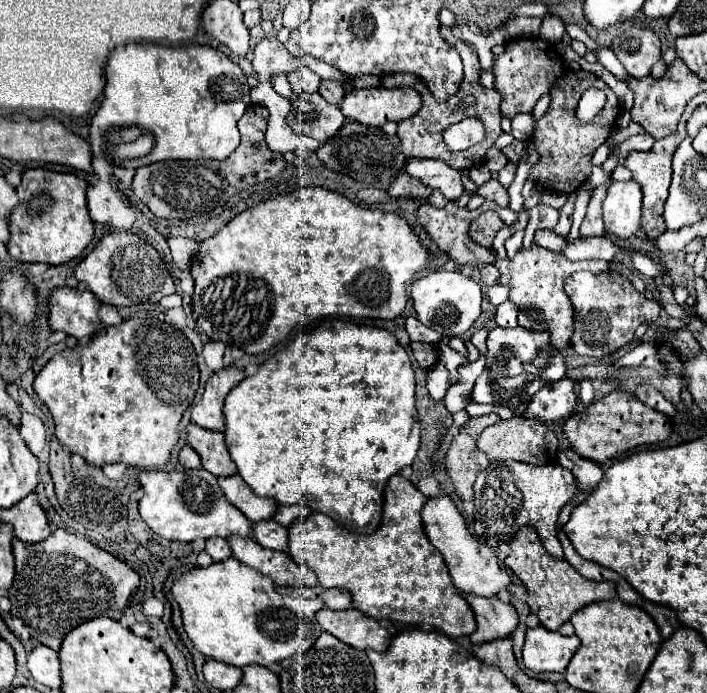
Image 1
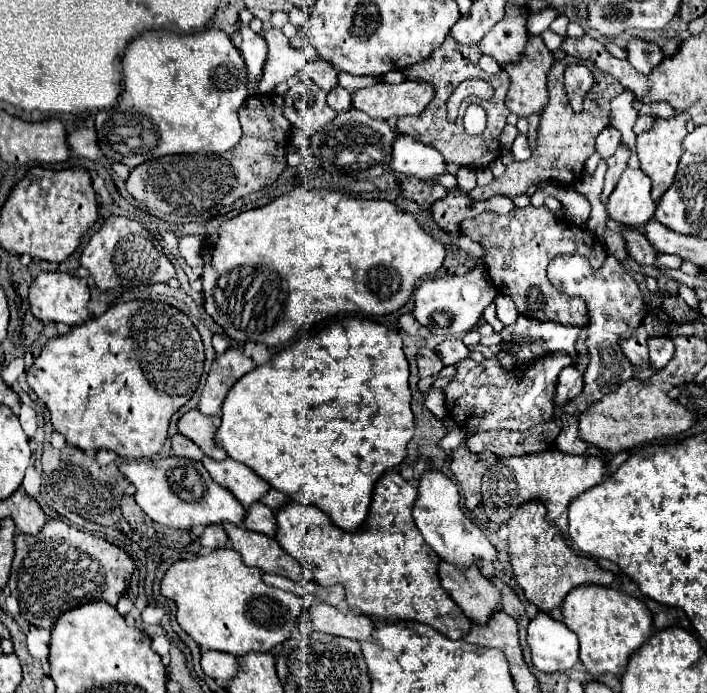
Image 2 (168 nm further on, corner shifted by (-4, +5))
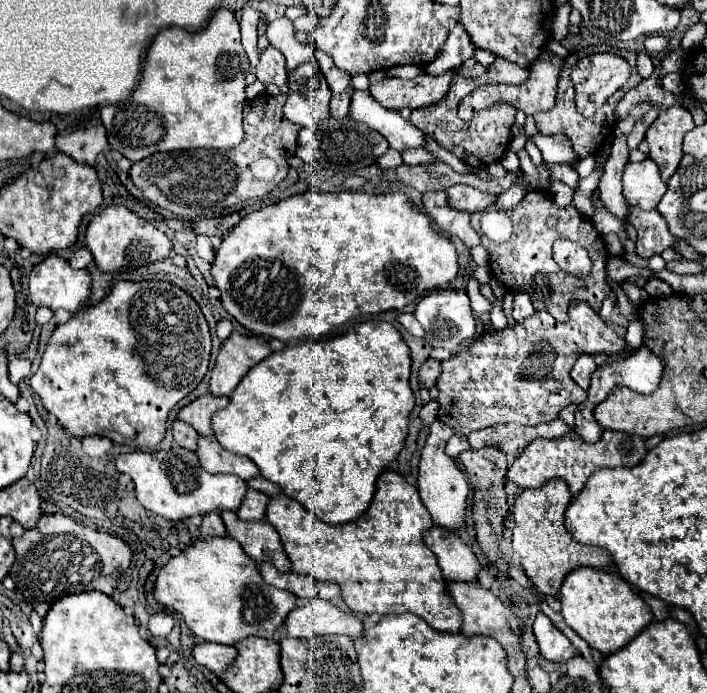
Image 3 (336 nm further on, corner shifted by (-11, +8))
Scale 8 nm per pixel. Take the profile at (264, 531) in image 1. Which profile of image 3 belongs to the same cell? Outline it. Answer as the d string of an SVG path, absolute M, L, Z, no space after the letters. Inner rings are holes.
M249 488L245 494L243 504L239 506L239 518L243 520L265 520L265 512L267 512L267 504L269 504L269 496L265 496L259 490Z

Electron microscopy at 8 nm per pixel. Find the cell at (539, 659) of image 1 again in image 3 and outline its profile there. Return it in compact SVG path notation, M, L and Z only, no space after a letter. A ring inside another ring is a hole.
M537 614L533 632L537 638L537 644L541 648L541 656L555 664L567 664L567 660L579 656L579 650L571 644L571 640L553 626L553 622L545 614Z

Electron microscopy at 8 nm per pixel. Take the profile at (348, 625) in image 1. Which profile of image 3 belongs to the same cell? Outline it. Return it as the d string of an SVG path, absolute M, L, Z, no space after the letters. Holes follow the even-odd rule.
M309 600L295 608L287 616L285 628L293 638L311 638L317 634L363 636L363 622L353 612L345 612L327 600Z

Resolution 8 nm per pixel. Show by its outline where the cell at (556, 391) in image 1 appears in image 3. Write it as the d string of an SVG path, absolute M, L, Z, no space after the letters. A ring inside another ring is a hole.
M583 354L583 356L579 356L579 360L575 362L575 366L573 366L573 370L571 370L571 378L573 378L583 390L587 390L587 388L589 388L589 382L591 382L591 374L595 372L595 368L597 368L597 364L595 364L593 356Z

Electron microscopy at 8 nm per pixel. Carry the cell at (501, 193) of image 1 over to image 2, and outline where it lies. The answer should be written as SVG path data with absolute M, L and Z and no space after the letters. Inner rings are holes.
M570 59L566 61L556 61L552 65L552 69L548 71L548 93L550 93L550 101L544 107L544 111L540 113L540 123L538 123L538 141L540 145L534 149L532 157L526 161L518 161L506 167L506 173L498 179L494 179L490 185L486 187L474 187L470 191L470 197L476 201L484 201L496 195L508 195L510 199L526 193L526 189L530 185L536 185L540 181L556 181L562 185L572 185L576 179L582 179L582 171L584 171L584 161L594 153L594 141L598 137L598 133L608 127L610 121L610 101L612 97L620 95L624 91L624 87L620 85L620 81L612 75L606 75L604 71L596 71L596 85L594 91L586 97L584 101L584 111L582 113L574 113L568 99L566 99L566 89L564 89L564 67L566 63L570 63Z

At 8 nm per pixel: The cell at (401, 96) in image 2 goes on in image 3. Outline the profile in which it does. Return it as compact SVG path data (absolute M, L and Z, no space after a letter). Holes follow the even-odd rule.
M427 72L415 76L413 80L401 80L401 78L383 78L377 84L369 86L371 96L383 104L383 108L389 110L401 110L401 108L425 108L433 102L439 102L451 84L453 72L431 76Z

